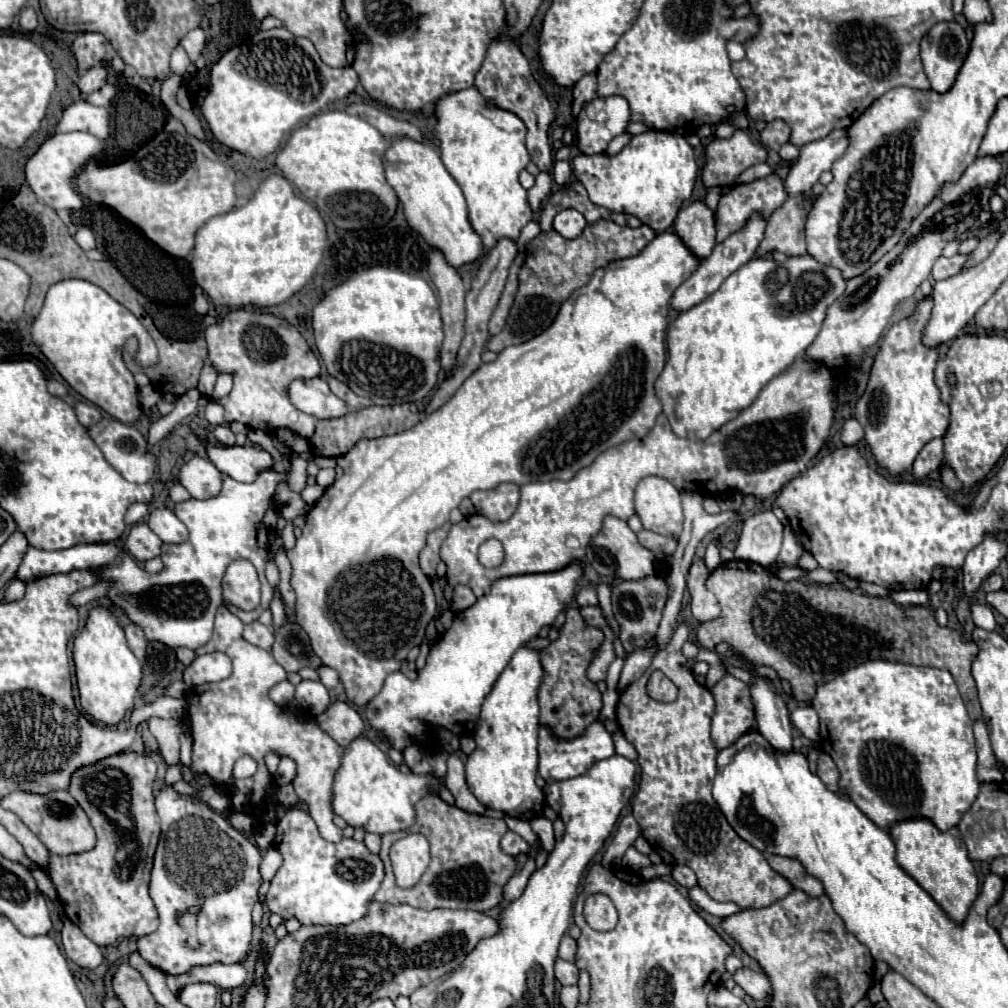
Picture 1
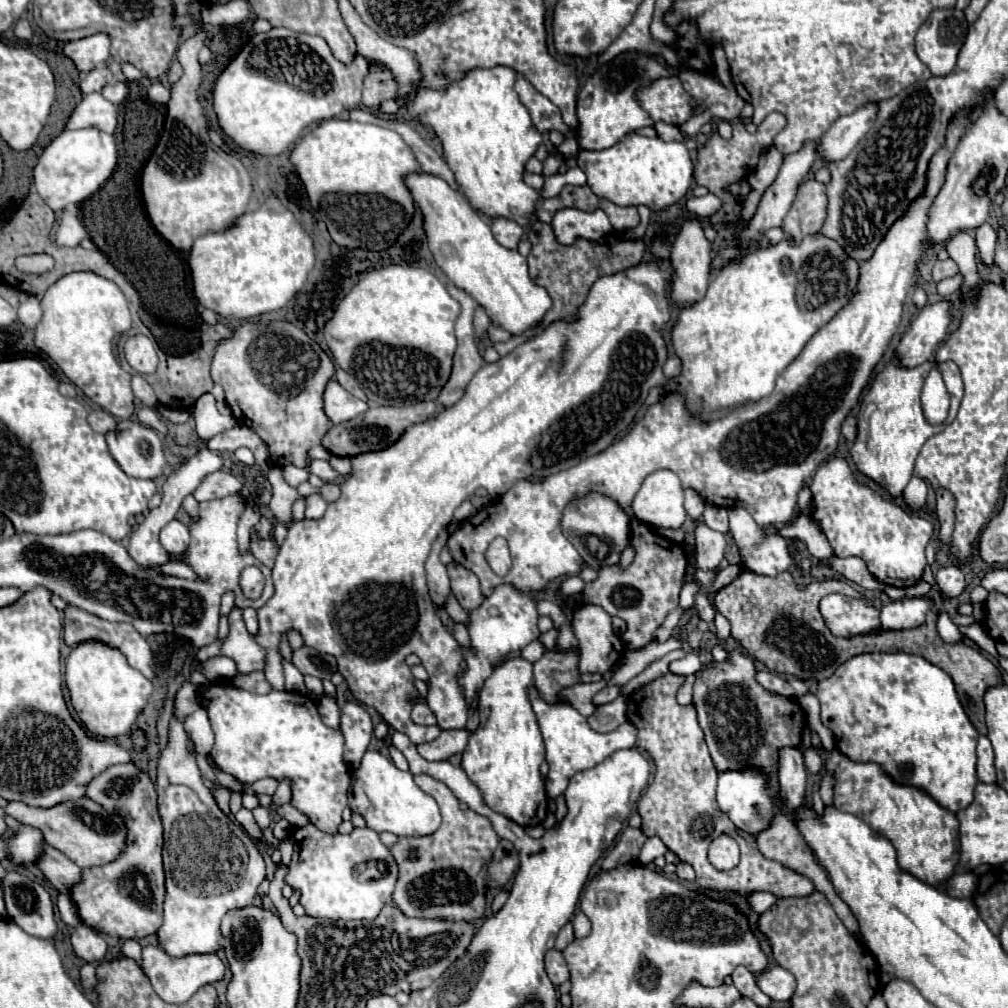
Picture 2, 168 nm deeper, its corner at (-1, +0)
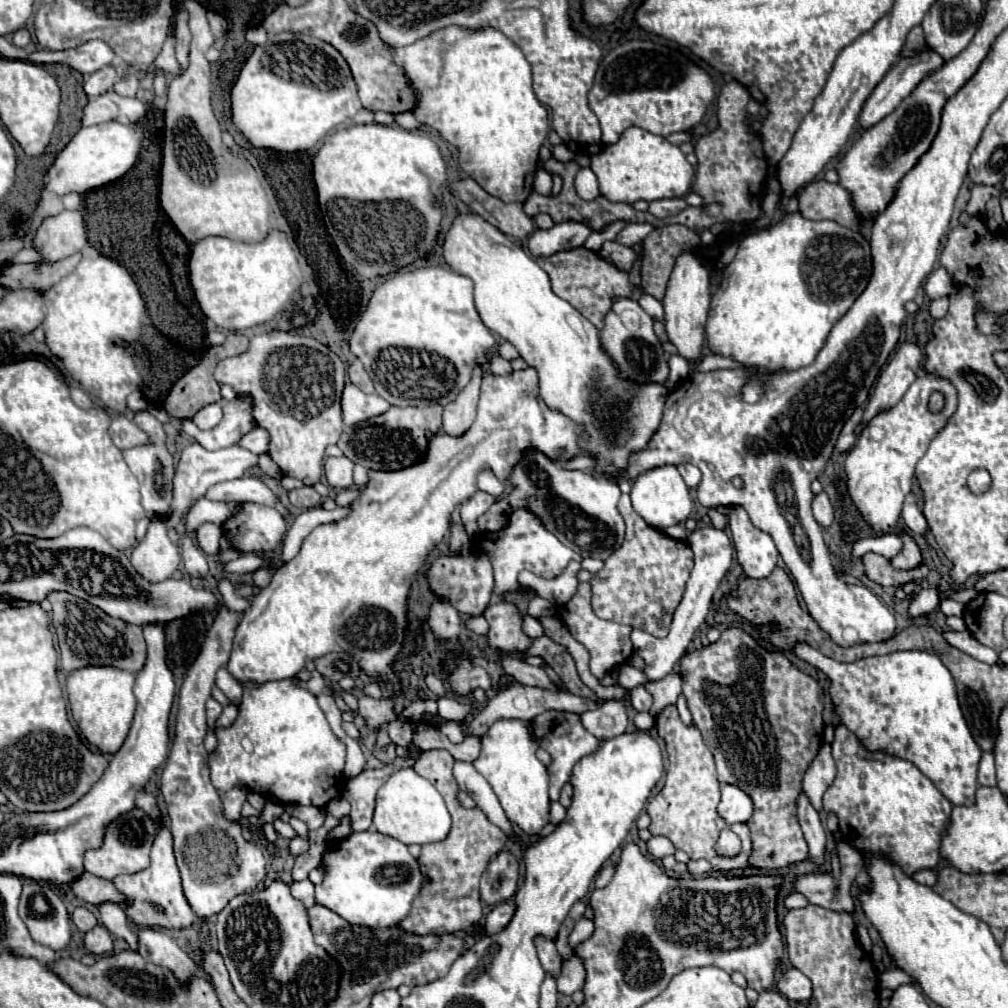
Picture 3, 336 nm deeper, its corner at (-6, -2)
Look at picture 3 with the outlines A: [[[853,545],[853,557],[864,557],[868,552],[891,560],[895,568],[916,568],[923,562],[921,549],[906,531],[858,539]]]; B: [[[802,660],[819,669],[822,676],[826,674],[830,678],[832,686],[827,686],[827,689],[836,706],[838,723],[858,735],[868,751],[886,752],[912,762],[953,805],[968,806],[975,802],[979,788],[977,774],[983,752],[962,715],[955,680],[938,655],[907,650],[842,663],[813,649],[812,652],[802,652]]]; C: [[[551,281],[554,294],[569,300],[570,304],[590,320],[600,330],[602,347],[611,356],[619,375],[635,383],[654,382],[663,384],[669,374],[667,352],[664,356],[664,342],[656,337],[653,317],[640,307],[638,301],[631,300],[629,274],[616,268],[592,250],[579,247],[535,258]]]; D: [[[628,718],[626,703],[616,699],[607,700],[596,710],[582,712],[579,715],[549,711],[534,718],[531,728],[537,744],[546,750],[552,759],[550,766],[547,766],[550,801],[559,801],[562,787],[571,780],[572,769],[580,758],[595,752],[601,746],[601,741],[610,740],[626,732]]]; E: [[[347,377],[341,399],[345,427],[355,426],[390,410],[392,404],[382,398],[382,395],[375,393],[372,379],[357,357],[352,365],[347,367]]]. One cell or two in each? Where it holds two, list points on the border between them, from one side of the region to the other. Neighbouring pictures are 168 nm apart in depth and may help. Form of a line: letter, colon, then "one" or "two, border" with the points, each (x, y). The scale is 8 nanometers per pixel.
A: two, border (900, 532), (901, 549), (890, 559)
B: one
C: two, border (628, 298), (618, 297), (612, 303), (604, 316), (601, 330)
D: two, border (579, 715), (579, 721), (600, 741)
E: two, border (348, 377), (364, 392), (374, 393)

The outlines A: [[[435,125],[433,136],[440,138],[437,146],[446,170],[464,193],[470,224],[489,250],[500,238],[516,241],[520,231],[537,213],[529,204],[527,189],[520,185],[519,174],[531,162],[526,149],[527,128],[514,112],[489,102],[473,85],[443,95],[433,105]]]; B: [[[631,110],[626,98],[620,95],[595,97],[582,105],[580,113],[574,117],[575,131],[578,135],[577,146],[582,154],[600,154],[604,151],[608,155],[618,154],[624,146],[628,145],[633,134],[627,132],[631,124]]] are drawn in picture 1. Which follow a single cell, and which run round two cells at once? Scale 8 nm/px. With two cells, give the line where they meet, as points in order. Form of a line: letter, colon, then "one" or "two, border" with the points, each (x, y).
A: one
B: two, border (626, 131), (624, 130), (616, 135), (604, 150)

